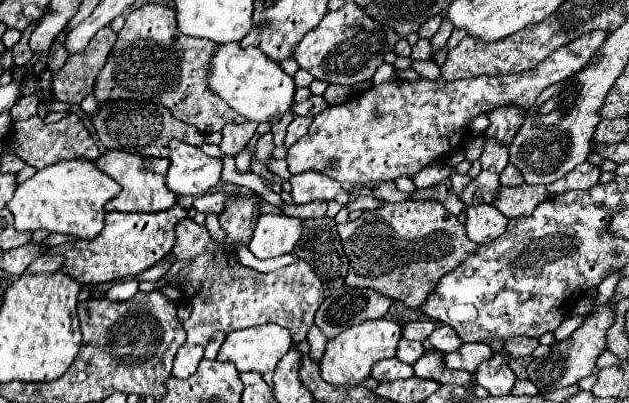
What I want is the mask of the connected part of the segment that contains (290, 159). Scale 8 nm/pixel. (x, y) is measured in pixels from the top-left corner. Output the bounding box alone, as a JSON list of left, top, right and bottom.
[287,30,607,184]

